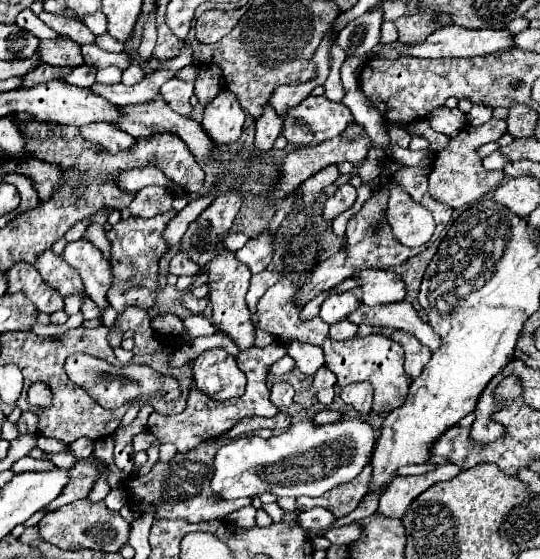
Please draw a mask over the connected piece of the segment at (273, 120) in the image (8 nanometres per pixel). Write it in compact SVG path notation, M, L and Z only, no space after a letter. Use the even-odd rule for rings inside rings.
M267 102L261 118L255 120L255 148L263 152L273 148L275 138L281 134L281 126L283 120L277 118L277 114L273 114L273 106L269 106Z

